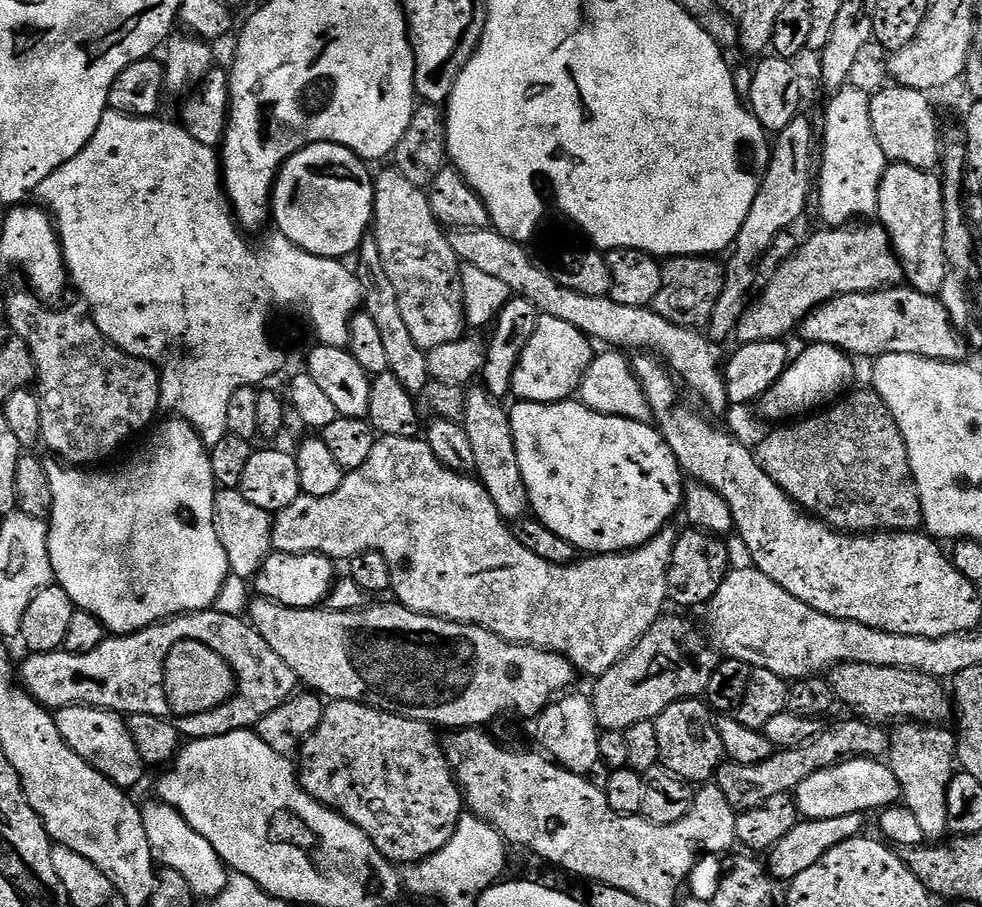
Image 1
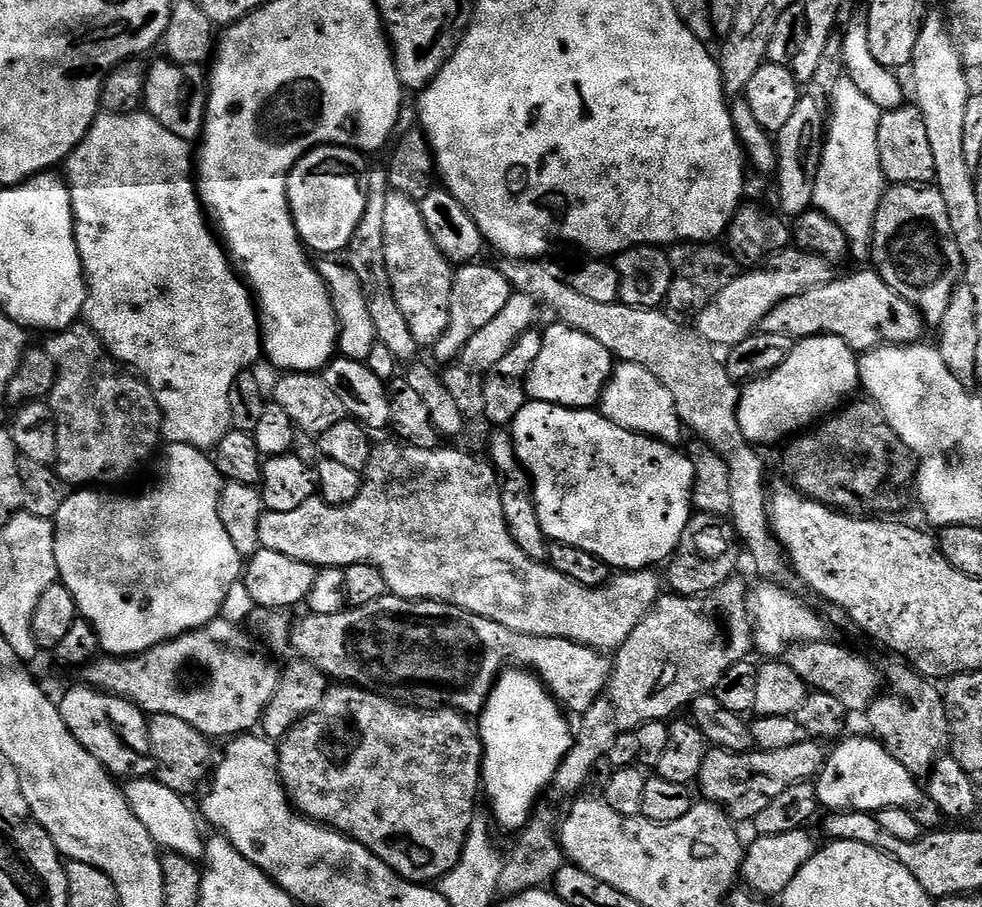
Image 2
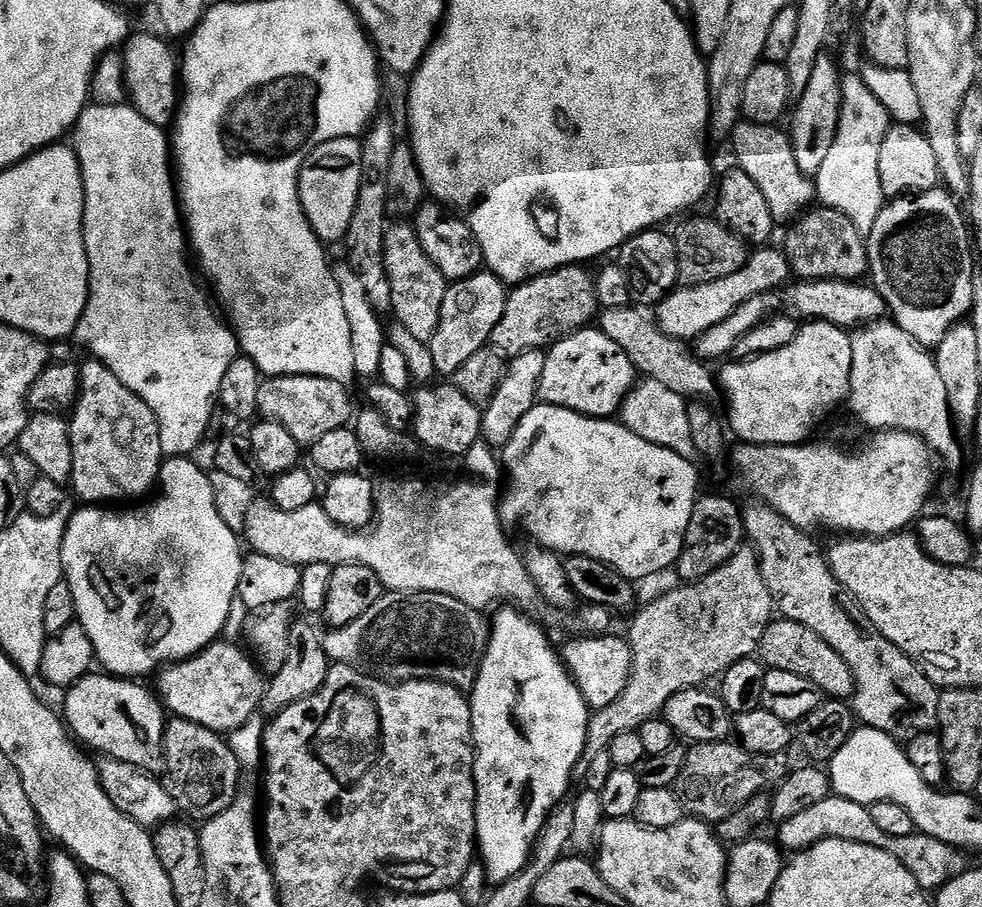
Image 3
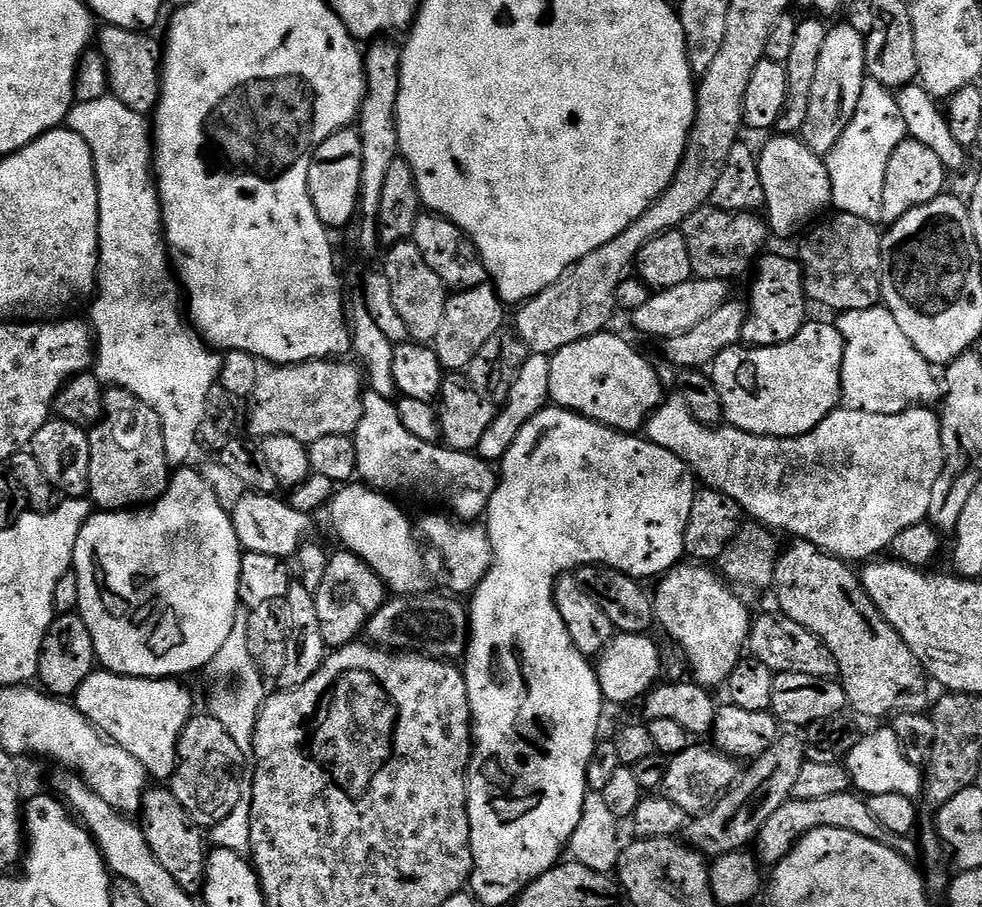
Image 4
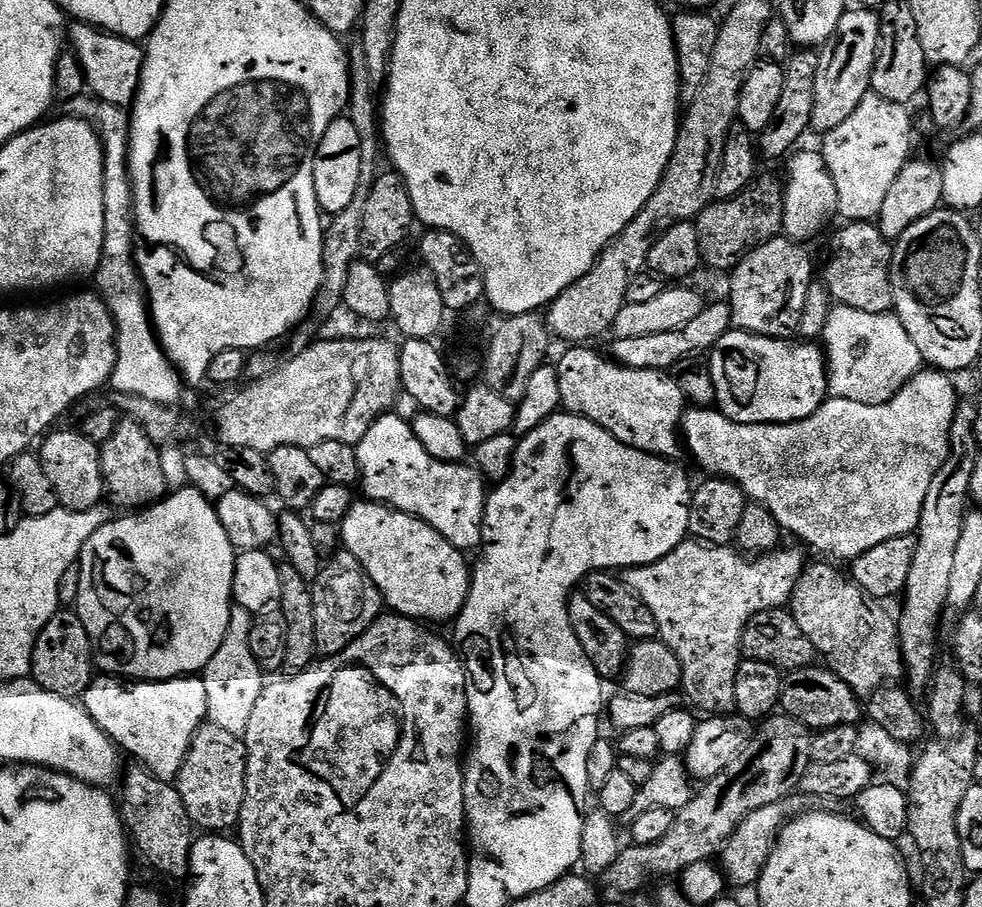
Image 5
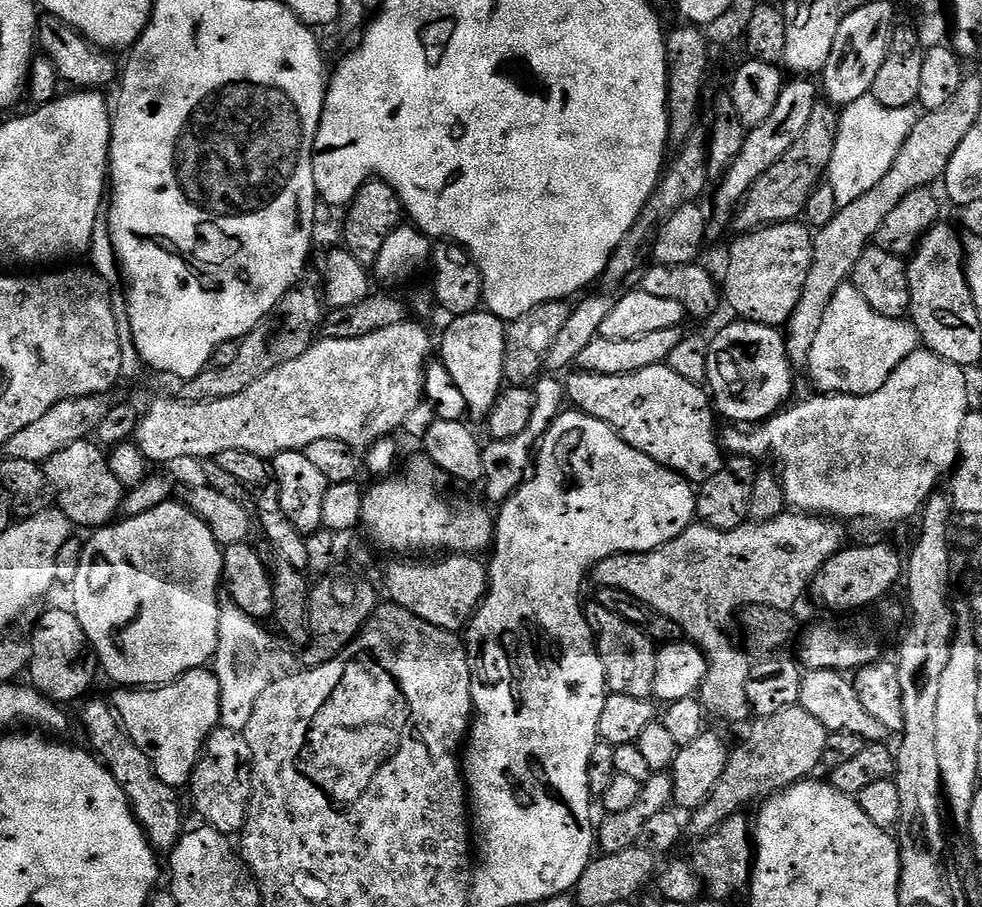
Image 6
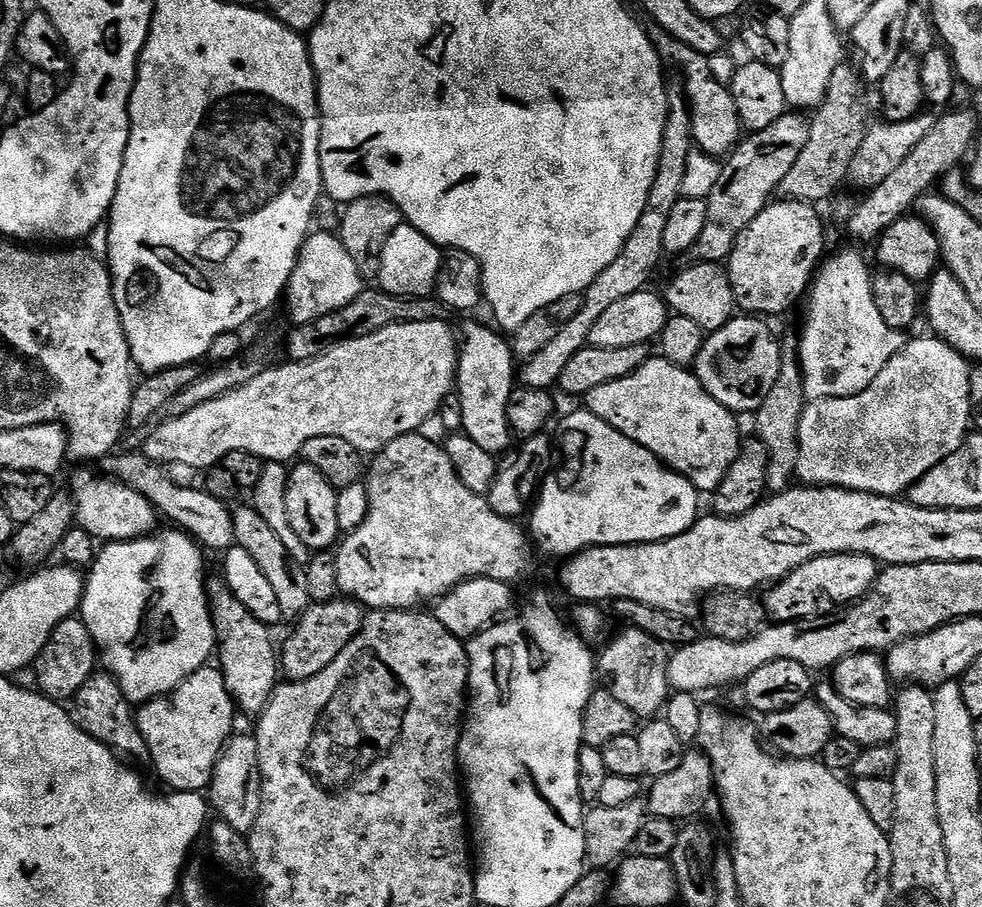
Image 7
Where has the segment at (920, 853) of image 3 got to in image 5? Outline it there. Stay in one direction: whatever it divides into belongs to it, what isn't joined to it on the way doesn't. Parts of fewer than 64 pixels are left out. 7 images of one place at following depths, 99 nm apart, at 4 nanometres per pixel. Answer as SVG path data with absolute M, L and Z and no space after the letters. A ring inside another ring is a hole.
M793 794L784 800L770 802L770 806L761 806L750 814L734 830L732 837L724 844L724 851L718 857L719 867L722 869L727 883L736 888L748 888L759 885L760 875L774 850L780 832L788 825L788 821L802 813L809 811L809 797L803 794Z

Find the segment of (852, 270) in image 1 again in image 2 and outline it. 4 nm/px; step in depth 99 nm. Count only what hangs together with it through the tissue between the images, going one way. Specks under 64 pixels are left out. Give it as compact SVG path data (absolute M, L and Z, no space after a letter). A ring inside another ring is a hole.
M797 246L775 252L767 262L751 270L741 271L732 279L730 286L726 286L726 290L719 292L704 308L695 313L696 333L713 346L731 346L742 342L759 329L762 318L766 318L766 314L770 314L770 310L778 306L778 302L830 282L834 278L832 268L833 261Z

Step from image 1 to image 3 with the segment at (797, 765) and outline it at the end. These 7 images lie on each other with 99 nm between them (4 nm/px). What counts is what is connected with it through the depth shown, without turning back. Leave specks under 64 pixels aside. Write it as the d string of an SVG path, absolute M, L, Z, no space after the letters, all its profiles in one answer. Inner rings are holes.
M728 740L692 744L682 766L682 774L678 774L674 787L689 817L707 820L709 824L718 826L735 814L742 805L749 804L755 796L761 795L765 790L775 789L790 771L788 758L784 754L754 754L739 742Z

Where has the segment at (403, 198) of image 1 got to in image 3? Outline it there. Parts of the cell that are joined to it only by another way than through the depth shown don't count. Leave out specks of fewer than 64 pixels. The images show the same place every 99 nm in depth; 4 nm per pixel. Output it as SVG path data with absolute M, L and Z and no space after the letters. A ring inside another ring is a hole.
M396 222L386 234L386 274L390 278L391 315L395 323L406 326L418 342L429 345L435 336L442 314L443 299L446 298L449 281L430 262L422 242L418 240L415 227L408 222Z

